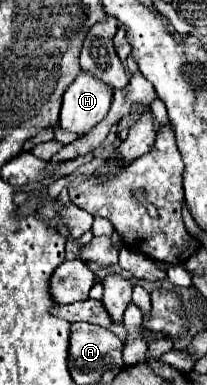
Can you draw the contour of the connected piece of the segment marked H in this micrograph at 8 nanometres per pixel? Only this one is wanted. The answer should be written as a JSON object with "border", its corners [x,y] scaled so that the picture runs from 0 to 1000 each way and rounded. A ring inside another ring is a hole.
{"border":[[[396,179],[309,242],[290,330],[415,351],[522,294],[541,242],[541,226]]]}

